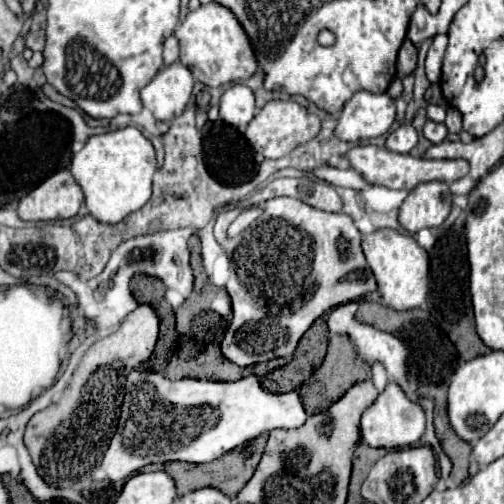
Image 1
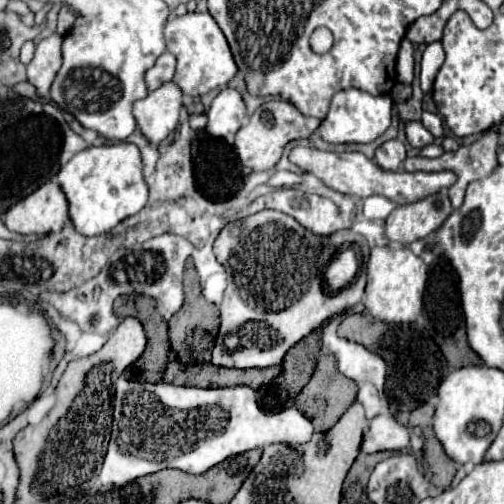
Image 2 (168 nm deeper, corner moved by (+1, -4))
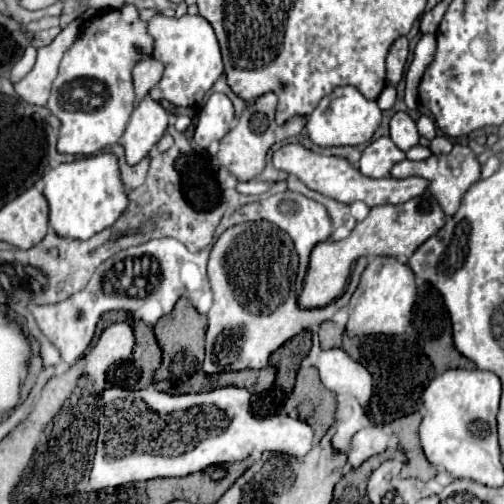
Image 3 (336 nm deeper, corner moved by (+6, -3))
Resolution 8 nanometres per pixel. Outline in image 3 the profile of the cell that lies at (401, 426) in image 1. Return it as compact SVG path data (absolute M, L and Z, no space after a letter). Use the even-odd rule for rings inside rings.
M363 427L351 439L349 449L349 465L359 467L365 459L383 453L391 443L391 435L381 427Z

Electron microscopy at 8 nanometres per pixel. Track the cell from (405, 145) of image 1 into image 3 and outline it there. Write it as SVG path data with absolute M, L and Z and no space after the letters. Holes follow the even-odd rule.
M379 137L363 151L359 169L367 177L387 177L393 165L403 159L405 153L391 141L391 137Z

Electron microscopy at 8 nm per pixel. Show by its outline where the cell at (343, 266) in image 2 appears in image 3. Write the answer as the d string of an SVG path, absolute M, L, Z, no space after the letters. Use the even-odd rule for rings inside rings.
M425 191L423 195L403 203L403 205L379 205L373 207L369 217L355 225L351 235L343 241L325 241L319 243L309 261L309 271L305 277L303 293L299 297L299 305L305 309L323 307L329 305L333 299L337 299L351 273L351 263L355 263L361 255L375 257L375 255L389 255L389 257L411 257L413 251L425 243L433 233L437 233L445 225L445 213L439 207L437 199Z

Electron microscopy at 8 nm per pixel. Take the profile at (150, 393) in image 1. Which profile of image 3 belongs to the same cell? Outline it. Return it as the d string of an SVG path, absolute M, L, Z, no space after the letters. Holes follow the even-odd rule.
M111 387L103 391L103 413L99 417L97 455L89 485L99 491L131 481L157 477L183 477L213 463L231 463L263 451L279 451L303 457L311 449L313 429L287 413L259 419L251 413L249 391L221 387L209 393L169 395L155 387L129 391Z

